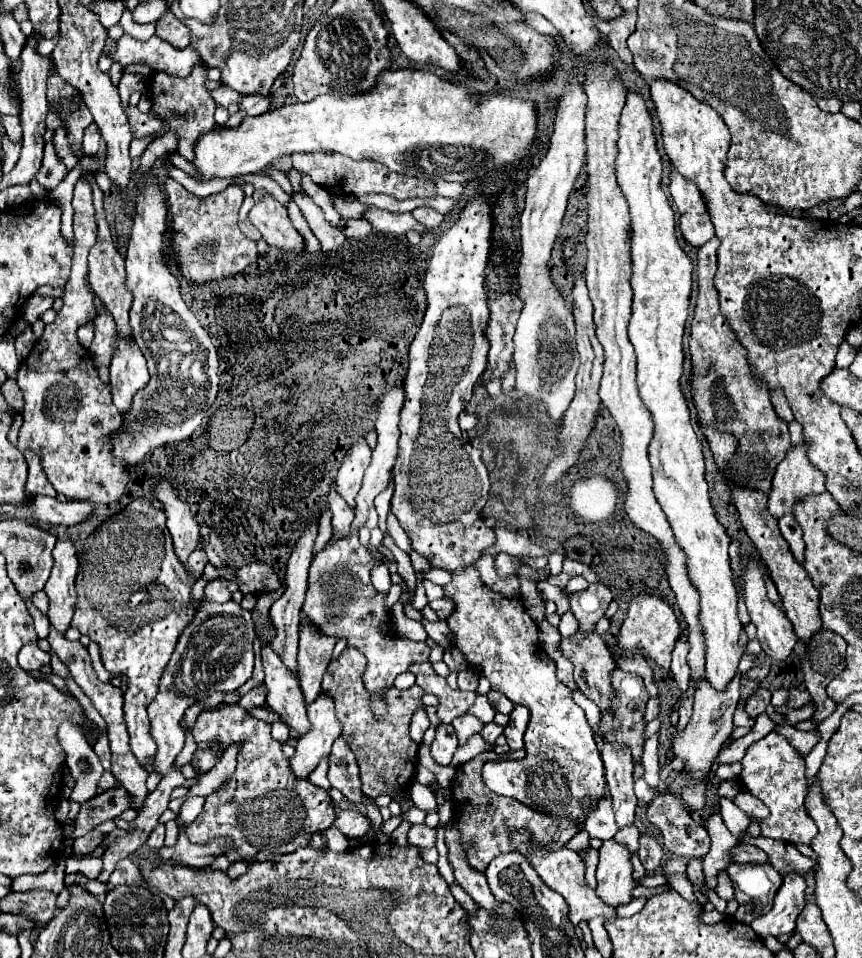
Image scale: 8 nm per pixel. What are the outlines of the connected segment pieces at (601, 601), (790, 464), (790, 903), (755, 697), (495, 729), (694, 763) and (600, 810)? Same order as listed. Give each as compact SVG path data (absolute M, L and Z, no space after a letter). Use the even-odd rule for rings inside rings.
M594 582L582 592L568 594L568 600L570 600L572 614L576 616L576 620L580 624L580 630L594 632L596 622L602 618L602 614L606 612L606 608L612 600L612 592L602 582Z
M794 446L776 468L772 490L768 494L768 512L774 518L782 518L784 514L792 514L794 506L806 496L824 492L824 474L820 474L806 458L806 446Z
M788 874L784 878L784 884L776 892L774 908L764 914L762 918L756 918L750 926L756 932L768 932L770 936L780 936L782 932L792 932L796 926L796 916L804 908L804 890L806 882L804 878L796 874Z
M758 688L746 702L746 712L750 718L758 718L762 712L766 712L768 704L770 704L770 690L766 688Z
M488 722L488 724L484 724L484 728L482 728L482 736L486 736L486 742L490 742L490 744L494 744L494 740L500 736L504 732L504 726L500 726L500 724L496 724L496 722Z
M740 670L736 672L736 676L728 682L728 686L724 690L712 688L708 678L702 678L700 684L696 686L692 720L686 726L686 730L682 734L674 734L674 740L672 740L674 756L686 760L686 770L694 772L694 778L700 778L702 774L706 774L710 770L714 758L718 756L718 752L722 748L722 742L732 734L732 730L734 730L732 716L734 716L740 692L742 692L740 690Z
M602 798L598 808L592 812L592 816L584 822L584 830L590 834L590 838L600 838L600 840L608 840L614 838L616 824L614 824L614 814L612 814L612 806L610 806L610 798Z

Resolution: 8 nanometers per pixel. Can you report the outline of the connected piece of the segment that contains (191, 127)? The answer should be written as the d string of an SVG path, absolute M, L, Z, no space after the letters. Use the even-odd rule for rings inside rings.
M196 64L192 72L186 78L180 76L170 76L162 72L154 72L150 76L150 94L152 94L152 110L144 114L136 106L128 106L126 114L132 126L132 132L136 138L146 138L164 126L170 126L172 132L178 136L178 150L186 160L192 160L192 146L196 144L196 138L204 134L204 130L210 130L214 126L214 112L216 112L216 102L210 96L210 90L204 86L208 78L208 66L206 64Z

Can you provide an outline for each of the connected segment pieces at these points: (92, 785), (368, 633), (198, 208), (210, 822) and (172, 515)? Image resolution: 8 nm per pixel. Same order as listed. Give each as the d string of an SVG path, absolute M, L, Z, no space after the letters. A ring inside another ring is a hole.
M66 718L58 728L58 742L66 750L66 766L70 768L70 774L74 778L70 800L82 804L96 794L98 780L104 774L104 768L98 754L92 750L92 746L88 746L82 730L78 730L74 722Z
M356 532L328 540L310 564L308 590L300 616L306 618L316 630L320 630L320 634L346 640L348 646L364 654L364 688L368 690L368 694L372 694L370 712L380 720L388 708L384 694L394 686L396 676L406 672L410 664L428 660L430 646L426 642L412 642L394 632L382 632L382 626L390 622L390 612L386 612L384 606L386 594L378 592L370 582L370 572L374 566L380 566L380 560L376 560L360 544Z
M164 178L164 192L170 198L170 218L172 218L172 254L180 274L192 284L208 284L232 278L240 274L246 266L258 260L256 242L242 236L238 230L238 208L244 200L244 190L240 184L230 184L224 192L212 194L208 198L198 198L190 194L174 178Z
M226 706L220 710L200 712L200 716L196 718L196 724L192 728L192 734L194 734L194 740L198 746L204 746L204 742L212 742L212 740L220 742L222 748L230 746L232 742L242 742L242 750L238 752L238 766L236 766L234 776L228 782L224 782L214 794L210 794L206 798L202 812L186 828L186 836L190 842L204 844L212 838L228 836L228 838L232 838L232 848L226 854L230 858L230 862L238 862L238 860L256 862L256 860L266 860L266 858L274 858L276 854L288 852L288 826L292 826L292 850L296 850L310 842L312 832L324 832L336 820L334 804L332 804L328 792L312 786L308 780L298 780L290 772L288 760L282 756L282 744L270 736L268 722L248 716L246 710L240 706Z
M158 480L156 486L154 486L154 496L164 502L164 512L168 516L166 520L166 526L172 534L172 540L174 540L174 548L176 548L176 554L186 560L188 554L196 548L196 542L200 538L200 532L198 532L198 522L196 518L192 516L190 508L180 502L178 498L178 492L174 490L174 486L170 482L164 482L164 480Z

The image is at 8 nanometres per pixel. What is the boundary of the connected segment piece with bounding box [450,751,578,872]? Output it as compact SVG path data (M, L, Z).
M488 751L478 754L476 758L468 760L464 766L460 766L456 770L456 778L450 786L450 802L454 806L454 816L458 820L458 828L460 828L460 844L466 852L466 862L468 866L484 872L488 868L488 864L492 862L492 858L506 854L506 852L516 852L512 842L510 842L510 832L512 830L528 830L532 834L532 842L558 850L562 848L576 832L578 826L562 820L556 822L540 812L530 810L528 806L516 802L514 798L506 798L506 796L498 796L492 790L488 790L482 782L480 770L487 761L502 759L502 755L496 754L494 751Z

